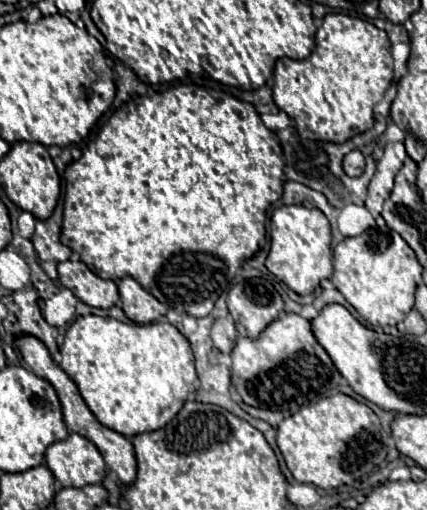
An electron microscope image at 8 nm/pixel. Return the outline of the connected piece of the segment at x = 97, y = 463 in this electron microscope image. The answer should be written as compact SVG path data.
M69 434L69 438L51 444L45 452L45 464L65 488L101 484L107 476L101 452L79 434Z

